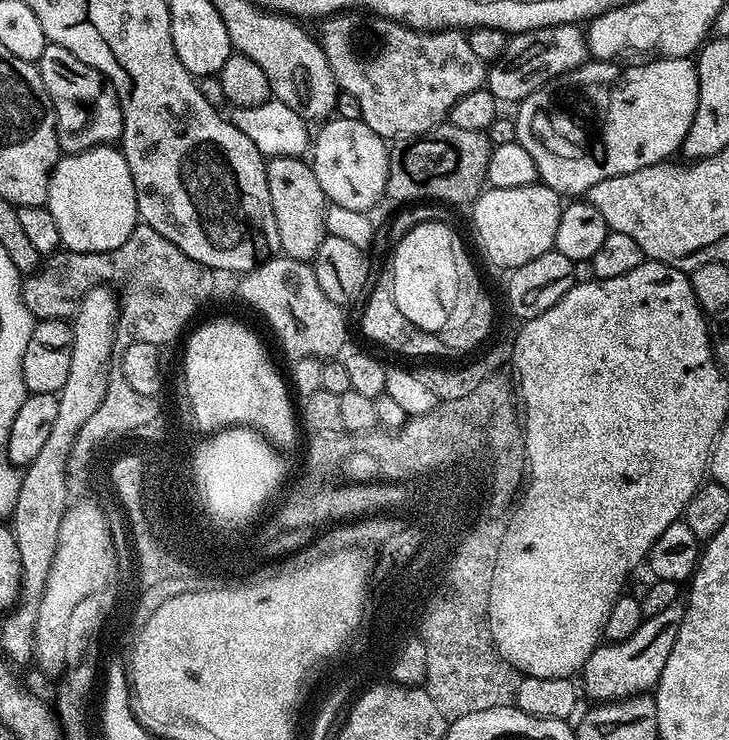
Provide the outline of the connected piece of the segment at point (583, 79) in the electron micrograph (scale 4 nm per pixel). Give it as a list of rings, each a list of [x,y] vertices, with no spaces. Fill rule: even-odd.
[[[652,58],[627,66],[589,62],[519,101],[514,112],[516,143],[534,158],[537,177],[546,187],[576,198],[602,178],[630,174],[675,157],[692,128],[699,85],[695,63],[688,58]]]

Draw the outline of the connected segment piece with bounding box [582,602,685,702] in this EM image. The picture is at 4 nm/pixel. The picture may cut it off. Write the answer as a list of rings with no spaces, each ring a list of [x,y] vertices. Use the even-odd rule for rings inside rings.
[[[680,602],[666,606],[666,610],[661,610],[659,614],[644,617],[644,623],[621,644],[604,642],[594,649],[582,669],[582,688],[586,696],[588,691],[588,696],[592,699],[590,701],[613,701],[655,689],[656,683],[660,681],[662,666],[666,666],[666,658],[670,658],[674,642],[678,642],[684,609],[685,605]]]

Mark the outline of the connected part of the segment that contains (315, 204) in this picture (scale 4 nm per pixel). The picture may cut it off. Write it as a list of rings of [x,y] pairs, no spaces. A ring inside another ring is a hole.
[[[274,157],[267,161],[266,178],[270,186],[270,202],[274,206],[274,222],[278,222],[280,252],[291,260],[310,262],[322,246],[324,229],[324,191],[318,186],[311,163],[297,157]]]

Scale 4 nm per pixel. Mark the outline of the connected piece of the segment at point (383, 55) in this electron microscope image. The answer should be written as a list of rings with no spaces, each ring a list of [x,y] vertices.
[[[343,11],[337,15],[327,17],[323,21],[324,24],[318,31],[318,39],[320,46],[323,48],[326,58],[330,62],[330,70],[335,87],[346,94],[354,94],[358,98],[361,106],[361,120],[366,126],[370,126],[370,130],[374,130],[374,134],[384,137],[385,141],[395,142],[405,136],[418,137],[423,132],[429,132],[431,128],[437,128],[439,124],[447,121],[450,110],[454,106],[454,102],[458,102],[458,98],[466,98],[466,94],[470,94],[474,90],[485,87],[486,84],[486,63],[482,58],[478,58],[474,54],[473,48],[470,46],[468,36],[460,30],[433,30],[430,32],[418,32],[414,28],[409,28],[407,24],[399,24],[396,20],[386,20],[383,16],[374,16],[371,14],[361,14],[359,11]]]

